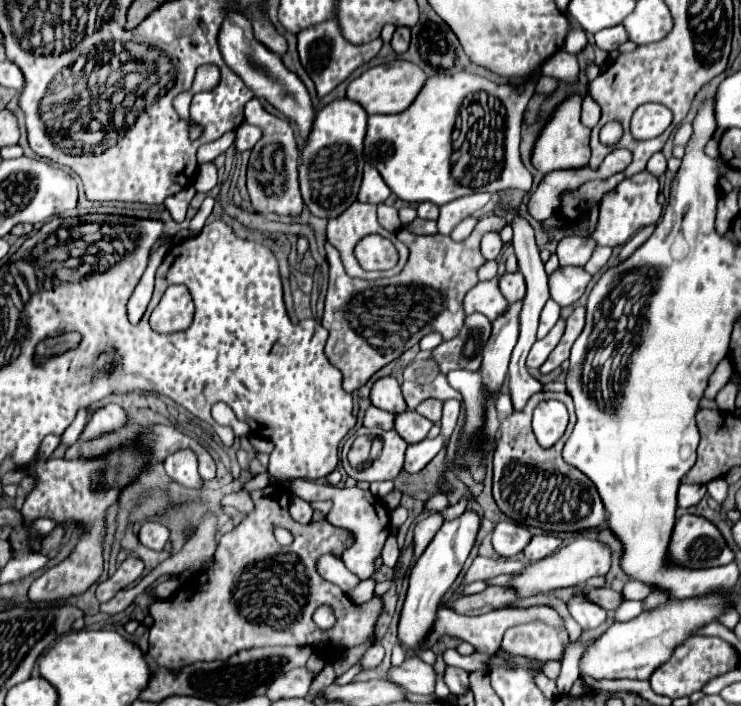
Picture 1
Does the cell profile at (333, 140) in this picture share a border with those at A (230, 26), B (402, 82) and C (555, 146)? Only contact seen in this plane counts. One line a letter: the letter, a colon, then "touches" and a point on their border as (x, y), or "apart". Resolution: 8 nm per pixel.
A: touches (311, 128)
B: touches (358, 103)
C: apart

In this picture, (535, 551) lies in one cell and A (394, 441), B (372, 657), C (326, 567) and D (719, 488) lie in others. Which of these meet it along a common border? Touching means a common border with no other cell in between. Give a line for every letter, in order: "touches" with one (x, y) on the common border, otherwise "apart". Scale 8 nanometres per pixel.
A: apart
B: apart
C: apart
D: apart

